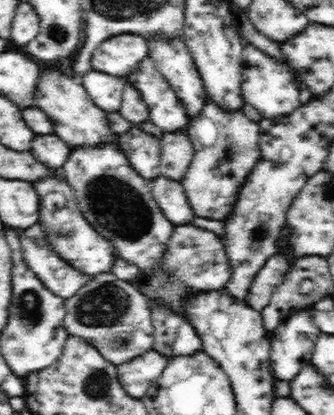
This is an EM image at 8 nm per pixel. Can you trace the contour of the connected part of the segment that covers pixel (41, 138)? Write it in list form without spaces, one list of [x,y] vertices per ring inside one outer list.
[[[54,133],[36,134],[36,139],[33,139],[31,147],[30,152],[34,153],[33,156],[38,162],[42,161],[42,165],[50,165],[50,168],[54,169],[61,168],[71,153],[71,146]]]

